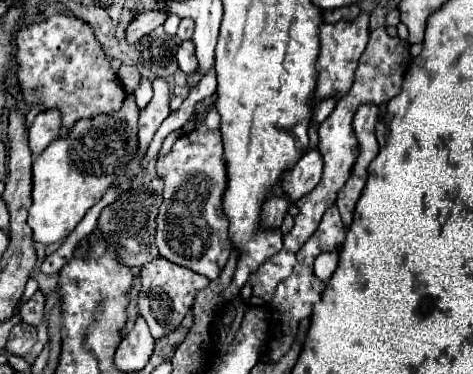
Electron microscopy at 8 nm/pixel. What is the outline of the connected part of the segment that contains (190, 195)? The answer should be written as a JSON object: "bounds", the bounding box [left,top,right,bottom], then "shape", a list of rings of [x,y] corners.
{"bounds":[156,101,232,281],"shape":[[[206,101],[196,105],[196,117],[200,117],[198,127],[180,137],[172,151],[156,161],[156,175],[164,181],[164,201],[158,213],[156,245],[160,257],[192,269],[210,281],[216,279],[226,265],[232,241],[228,235],[228,219],[222,211],[222,197],[226,191],[226,167],[224,167],[224,147],[220,131],[210,131],[204,125],[204,113],[208,111]]]}

